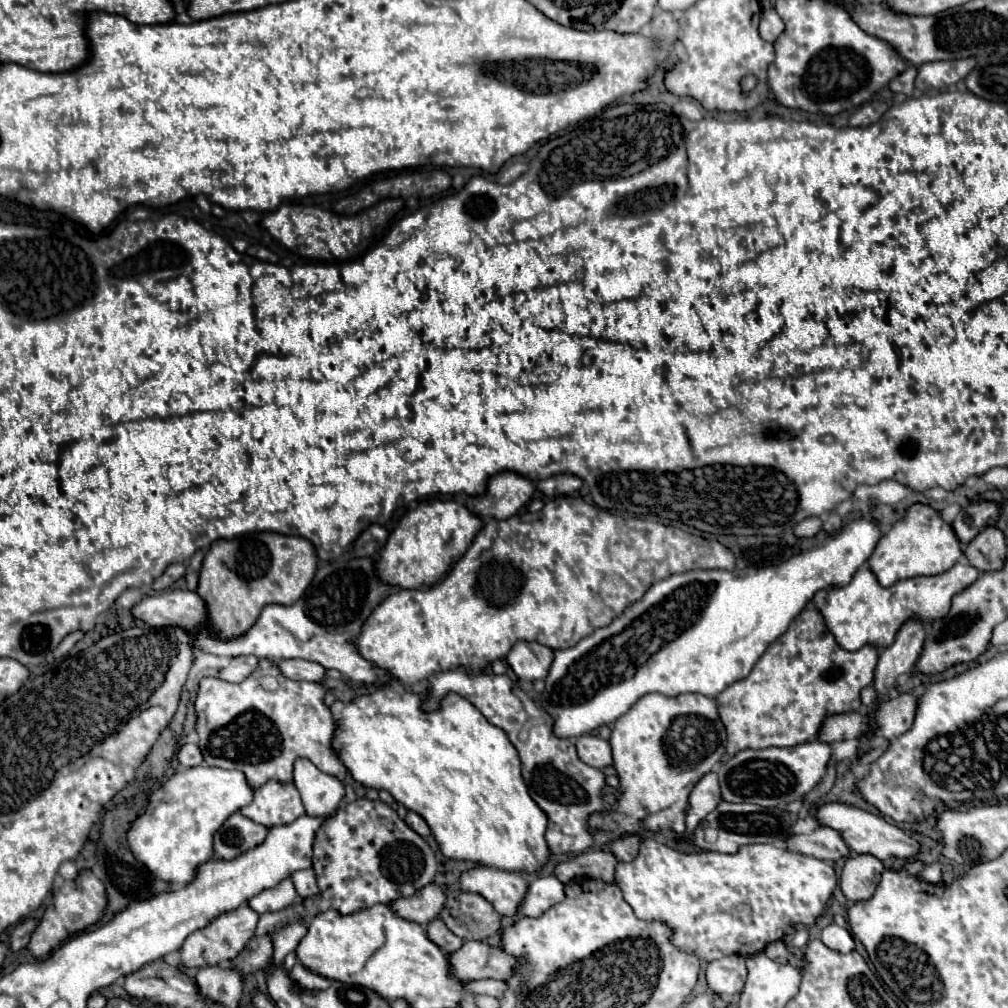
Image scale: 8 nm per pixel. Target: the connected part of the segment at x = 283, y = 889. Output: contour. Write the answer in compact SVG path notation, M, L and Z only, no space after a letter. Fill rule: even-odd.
M283 879L279 885L275 885L275 889L265 889L263 893L251 897L251 901L247 903L257 913L267 913L267 911L281 911L291 903L295 903L295 899L299 899L299 895L293 887L293 881Z

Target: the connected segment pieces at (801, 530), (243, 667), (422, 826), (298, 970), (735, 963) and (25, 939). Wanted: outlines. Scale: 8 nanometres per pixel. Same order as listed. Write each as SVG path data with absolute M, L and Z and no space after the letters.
M807 517L795 527L795 535L797 537L815 537L819 529L821 529L821 519L819 517Z
M247 655L247 657L235 657L231 659L231 665L219 671L219 677L225 681L233 681L239 683L243 681L247 675L251 675L251 671L257 667L257 657L255 655Z
M409 811L407 813L407 817L405 817L405 823L413 829L413 831L417 831L421 837L427 837L431 831L429 831L429 825L425 823L425 819L419 815L419 813L413 813L413 811Z
M297 963L291 969L291 981L295 981L297 985L305 987L305 989L327 989L331 985L331 981L323 975L317 975L313 971L309 971L307 967L303 967L301 963Z
M727 955L707 965L707 983L719 995L741 993L747 979L745 959L741 955Z
M25 919L23 923L19 923L19 925L11 931L9 947L11 947L13 951L19 951L19 949L27 947L27 943L29 943L29 939L31 939L31 933L35 931L37 923L39 923L39 921L35 921L35 919Z

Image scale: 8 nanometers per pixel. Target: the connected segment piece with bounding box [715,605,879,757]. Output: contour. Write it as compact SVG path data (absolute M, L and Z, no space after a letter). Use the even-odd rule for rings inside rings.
M807 605L789 629L767 647L751 673L743 681L731 683L715 699L727 729L727 753L733 757L743 749L791 747L815 739L825 717L861 707L859 693L873 683L877 657L873 645L853 653L841 649L827 631L821 613Z

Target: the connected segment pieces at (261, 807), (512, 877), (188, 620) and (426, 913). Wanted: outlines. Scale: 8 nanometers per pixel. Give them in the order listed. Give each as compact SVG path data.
M269 781L261 789L255 789L253 801L241 809L241 813L265 827L287 825L305 815L303 801L293 783Z
M473 867L459 877L461 891L485 897L501 917L513 917L525 897L527 881L519 873L493 867Z
M169 589L161 595L143 597L133 605L131 615L151 627L179 625L183 629L195 629L205 623L205 603L195 591Z
M431 883L431 885L423 887L421 891L417 891L413 897L405 897L405 899L395 901L391 905L391 909L403 919L427 925L429 921L433 921L441 913L445 899L447 899L445 891L437 883Z

